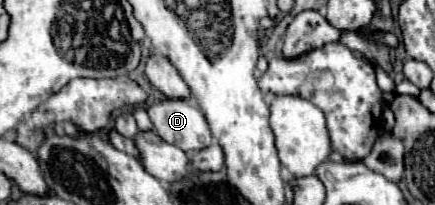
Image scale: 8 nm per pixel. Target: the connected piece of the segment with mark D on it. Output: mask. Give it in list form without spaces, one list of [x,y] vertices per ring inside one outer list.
[[[190,98],[156,100],[146,108],[146,112],[158,136],[184,152],[200,150],[212,144],[208,122]]]

